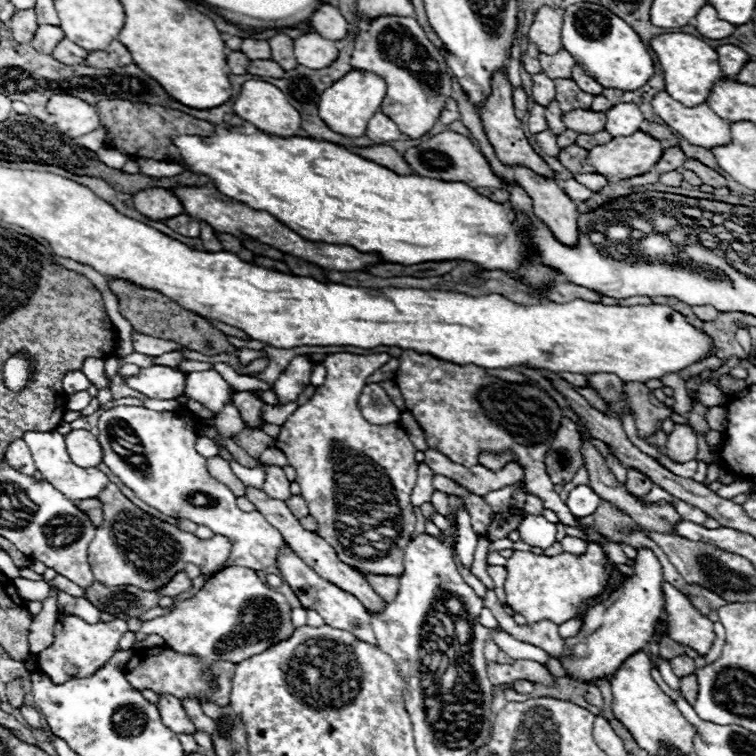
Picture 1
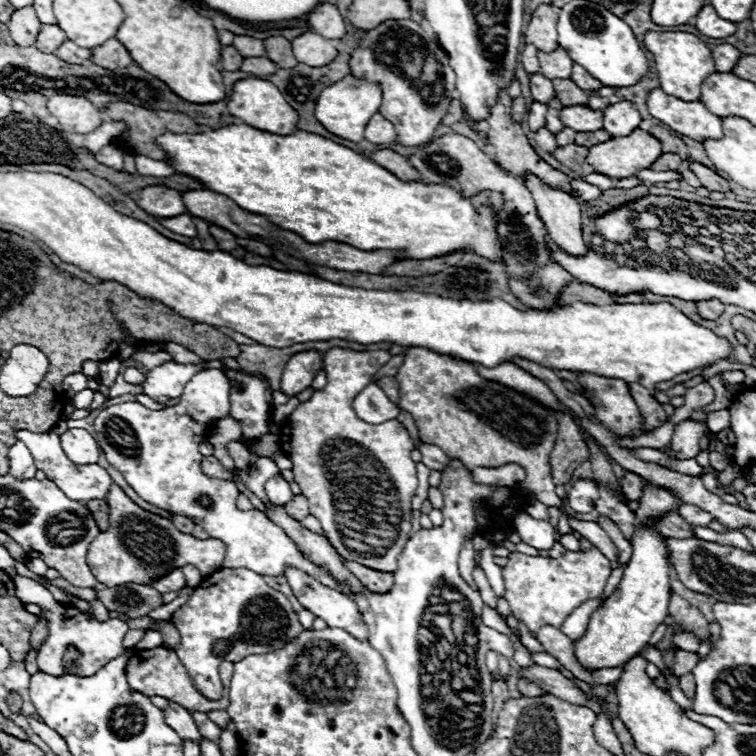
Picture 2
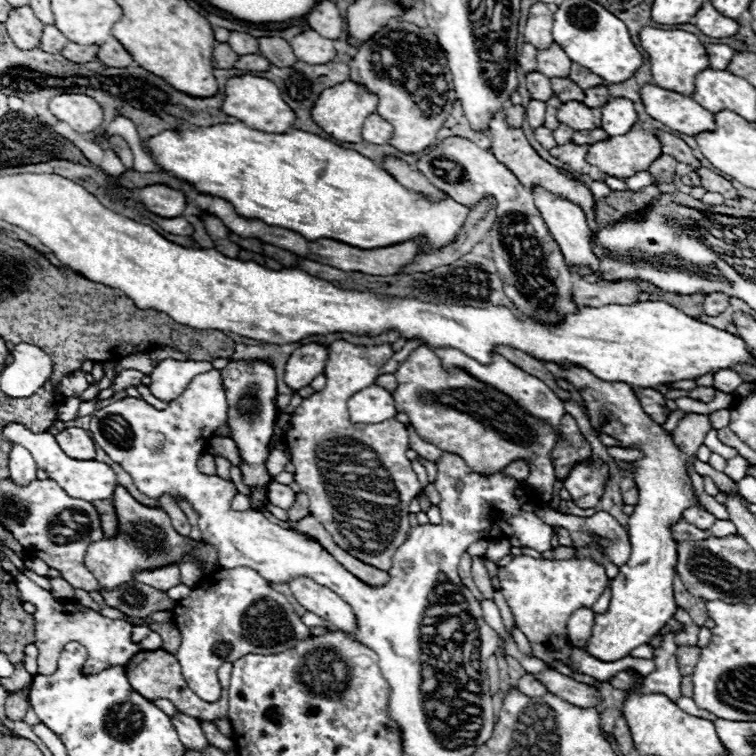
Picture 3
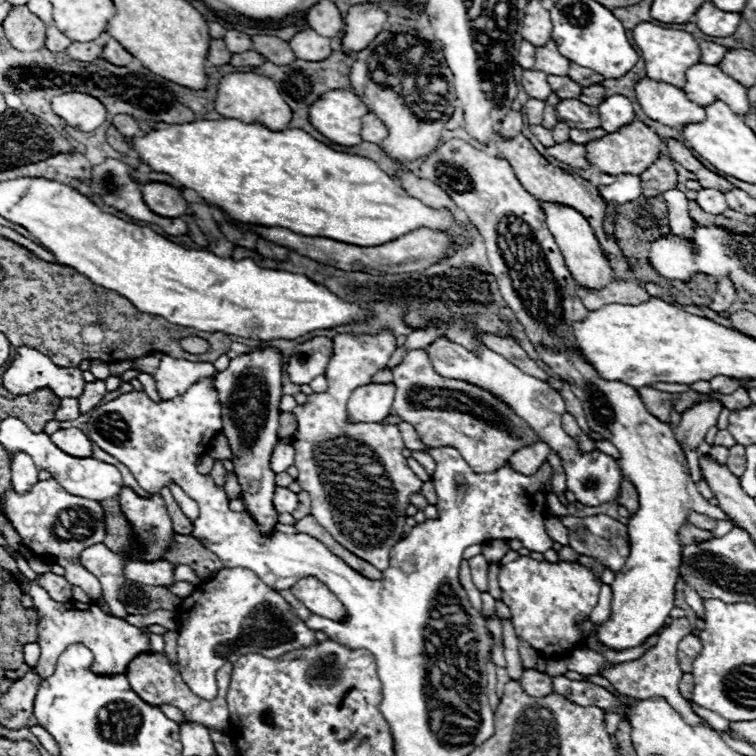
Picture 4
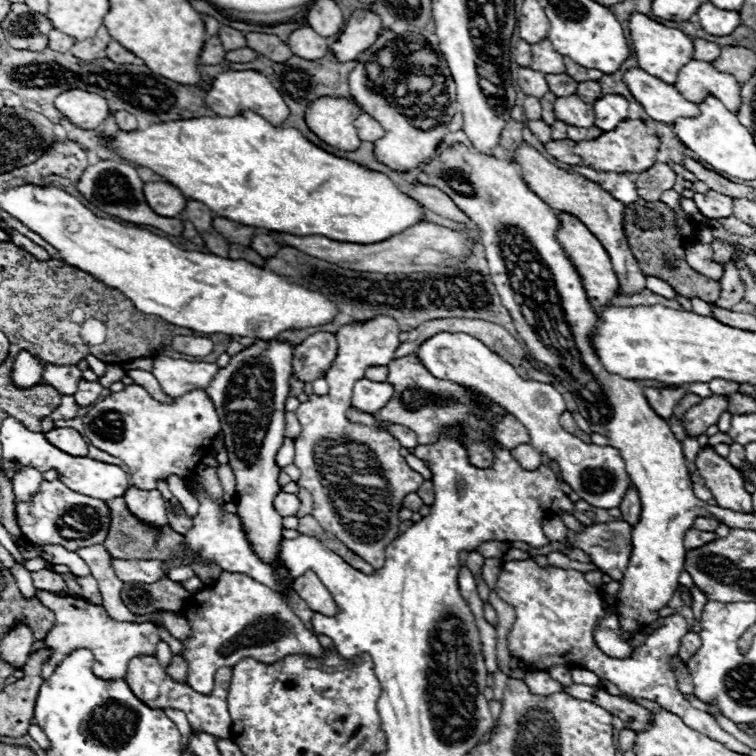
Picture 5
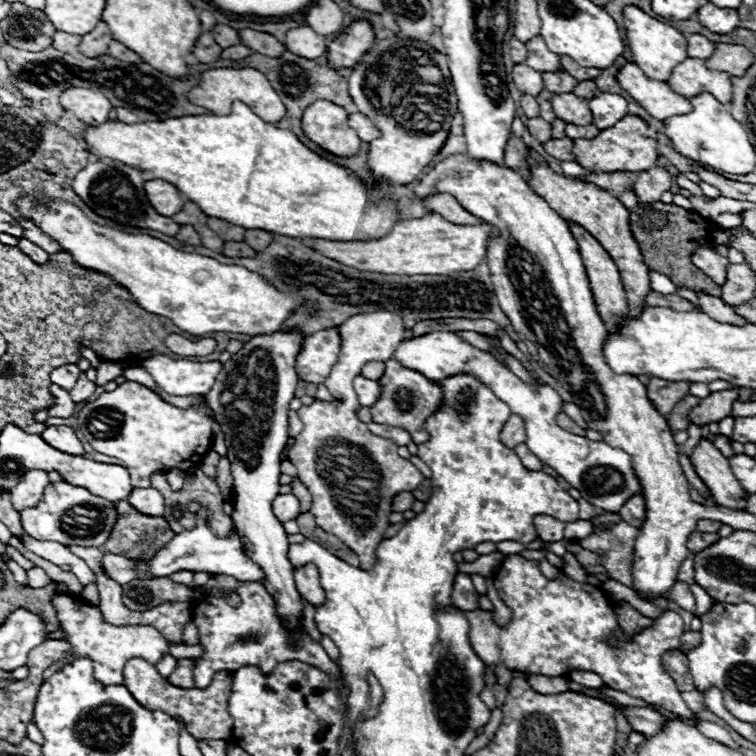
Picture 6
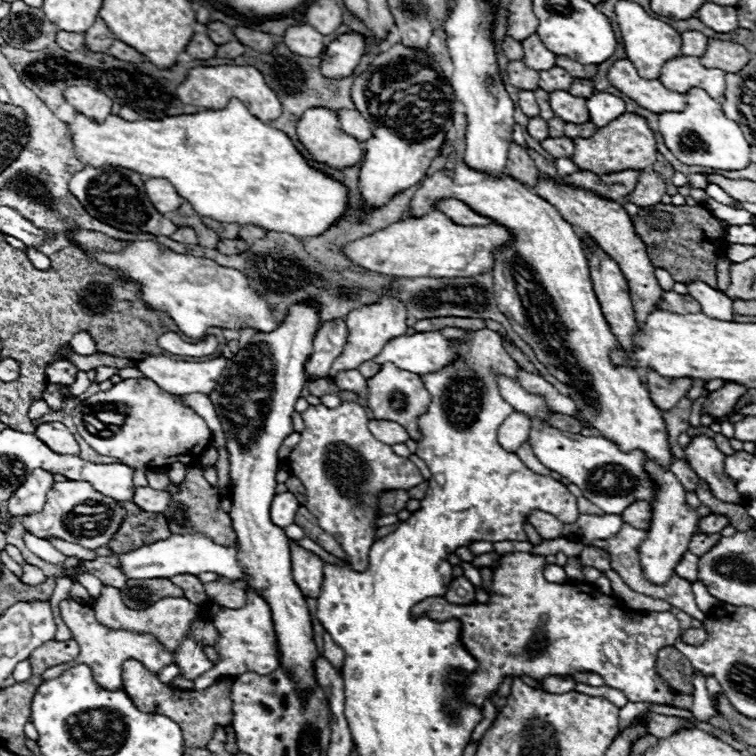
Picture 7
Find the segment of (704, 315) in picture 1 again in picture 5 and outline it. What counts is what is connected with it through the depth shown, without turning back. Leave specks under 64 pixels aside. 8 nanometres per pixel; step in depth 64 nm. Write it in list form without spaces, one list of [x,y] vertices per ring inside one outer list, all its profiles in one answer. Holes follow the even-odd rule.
[[[726,264],[724,276],[720,280],[720,298],[716,300],[716,306],[732,310],[732,306],[736,306],[744,298],[744,292],[746,286],[740,280],[740,270],[734,264]]]

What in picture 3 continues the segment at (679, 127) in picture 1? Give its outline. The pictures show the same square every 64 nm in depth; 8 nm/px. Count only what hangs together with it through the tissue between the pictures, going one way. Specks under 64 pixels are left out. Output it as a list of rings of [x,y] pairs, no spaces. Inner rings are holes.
[[[644,84],[640,90],[640,98],[646,114],[662,122],[670,130],[694,136],[696,132],[714,128],[712,112],[674,90],[666,90],[656,84]]]

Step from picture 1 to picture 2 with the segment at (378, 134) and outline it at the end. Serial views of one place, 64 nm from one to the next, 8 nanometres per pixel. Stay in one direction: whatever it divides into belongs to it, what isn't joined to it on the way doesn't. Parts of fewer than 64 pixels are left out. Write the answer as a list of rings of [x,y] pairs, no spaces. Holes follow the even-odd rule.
[[[374,114],[366,128],[364,128],[364,138],[372,144],[388,144],[388,142],[394,142],[396,140],[396,130],[394,130],[394,124],[388,122],[382,114]]]

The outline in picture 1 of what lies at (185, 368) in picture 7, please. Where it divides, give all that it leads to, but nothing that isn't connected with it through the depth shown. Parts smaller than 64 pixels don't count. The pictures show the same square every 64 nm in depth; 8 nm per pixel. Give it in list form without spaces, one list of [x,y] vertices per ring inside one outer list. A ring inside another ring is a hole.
[[[148,366],[138,376],[126,380],[126,384],[152,400],[174,400],[184,394],[186,376],[170,366]]]

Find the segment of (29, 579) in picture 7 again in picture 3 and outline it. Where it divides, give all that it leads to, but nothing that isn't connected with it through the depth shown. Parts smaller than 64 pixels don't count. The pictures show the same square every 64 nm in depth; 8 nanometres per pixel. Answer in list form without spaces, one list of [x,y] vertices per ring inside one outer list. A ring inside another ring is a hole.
[[[48,578],[50,586],[52,586],[52,596],[56,600],[72,600],[74,598],[74,588],[64,580],[64,578]]]

